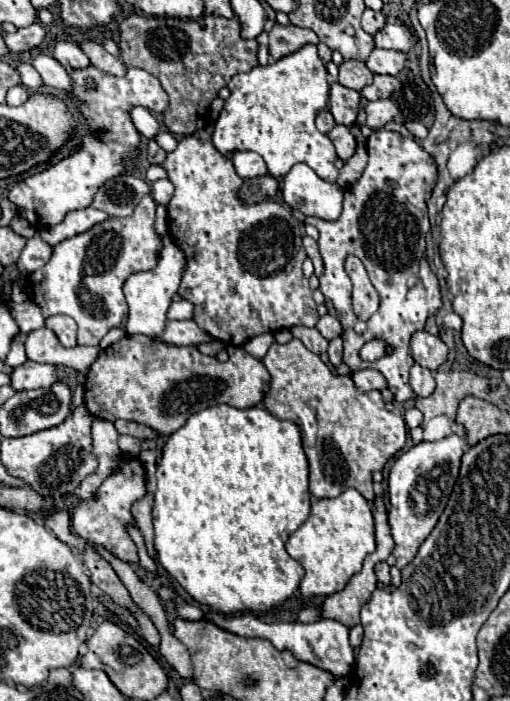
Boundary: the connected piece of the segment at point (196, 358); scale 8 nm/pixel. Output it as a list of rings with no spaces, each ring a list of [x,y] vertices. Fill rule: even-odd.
[[[124,336],[116,344],[102,350],[86,374],[86,410],[94,418],[116,418],[146,424],[170,436],[184,426],[190,414],[214,404],[228,404],[234,408],[252,408],[262,402],[270,374],[260,360],[250,356],[240,346],[228,346],[228,362],[218,362],[204,356],[194,346],[170,346],[158,338]]]

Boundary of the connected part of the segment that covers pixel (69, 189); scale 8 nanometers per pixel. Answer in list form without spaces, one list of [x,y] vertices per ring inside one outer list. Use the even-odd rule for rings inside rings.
[[[94,66],[86,70],[68,70],[68,72],[72,74],[76,84],[76,90],[70,92],[70,96],[78,100],[80,110],[90,124],[90,132],[100,130],[102,134],[86,136],[80,152],[64,158],[62,162],[42,172],[36,172],[24,178],[24,182],[18,182],[10,190],[8,200],[16,204],[18,214],[26,218],[30,226],[36,230],[60,224],[64,220],[64,214],[68,212],[88,208],[92,204],[94,194],[106,180],[110,180],[112,176],[120,176],[130,168],[128,160],[136,154],[136,148],[140,142],[140,134],[134,128],[128,114],[128,108],[132,104],[148,108],[150,112],[164,112],[164,108],[168,106],[168,94],[164,92],[162,84],[146,70],[128,68],[124,78],[108,76]],[[88,82],[92,82],[94,86],[90,88]]]

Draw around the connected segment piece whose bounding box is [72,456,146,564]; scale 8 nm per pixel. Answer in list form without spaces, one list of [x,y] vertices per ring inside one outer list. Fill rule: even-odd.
[[[124,456],[118,472],[112,474],[110,478],[106,478],[102,482],[102,486],[98,488],[96,500],[82,500],[74,508],[72,530],[78,536],[82,536],[82,538],[86,538],[86,540],[90,540],[90,542],[106,548],[118,560],[134,564],[134,562],[138,562],[138,552],[136,552],[136,544],[132,542],[132,538],[126,532],[126,524],[134,522],[132,514],[130,514],[130,508],[144,494],[146,494],[146,480],[144,480],[144,468],[142,468],[142,464],[138,460],[134,460],[134,458]]]

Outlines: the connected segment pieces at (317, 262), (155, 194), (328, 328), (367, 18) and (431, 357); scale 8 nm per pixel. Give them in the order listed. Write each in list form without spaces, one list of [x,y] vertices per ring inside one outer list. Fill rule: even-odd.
[[[304,236],[304,248],[306,248],[308,258],[314,262],[316,276],[320,276],[322,270],[324,270],[324,264],[322,264],[322,258],[320,258],[320,252],[318,252],[318,242],[312,240],[312,238],[308,238],[308,236]]]
[[[165,178],[152,182],[151,186],[151,194],[154,201],[168,207],[168,198],[170,198],[174,192],[174,185]]]
[[[330,314],[322,316],[322,318],[318,320],[316,328],[318,328],[318,332],[320,332],[326,340],[332,340],[332,338],[336,338],[336,336],[342,334],[342,326],[340,326],[338,318],[334,318],[334,316],[330,316]]]
[[[370,8],[364,10],[362,28],[364,28],[368,34],[376,34],[384,24],[386,24],[386,18],[384,18],[382,12],[374,12],[374,10],[370,10]]]
[[[426,330],[422,332],[416,332],[412,334],[412,340],[410,340],[410,352],[412,352],[412,358],[428,368],[428,370],[436,370],[438,366],[442,366],[448,358],[448,348],[446,344],[434,336],[434,334],[428,334]]]

